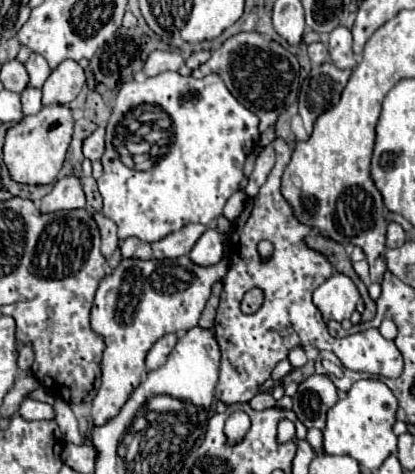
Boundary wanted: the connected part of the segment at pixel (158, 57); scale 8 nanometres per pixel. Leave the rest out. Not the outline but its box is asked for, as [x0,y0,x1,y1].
[144,50,192,76]

